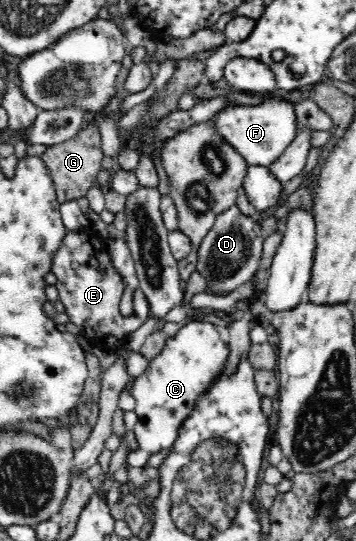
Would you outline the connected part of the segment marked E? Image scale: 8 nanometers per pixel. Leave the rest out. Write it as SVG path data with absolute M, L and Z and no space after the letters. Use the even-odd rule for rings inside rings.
M66 230L61 244L53 251L50 272L56 277L58 299L64 305L65 314L79 329L79 333L93 347L116 349L123 345L128 335L138 331L149 318L146 296L139 288L133 291L133 313L124 317L118 310L120 297L126 291L121 273L116 270L105 241L92 239L80 230Z

